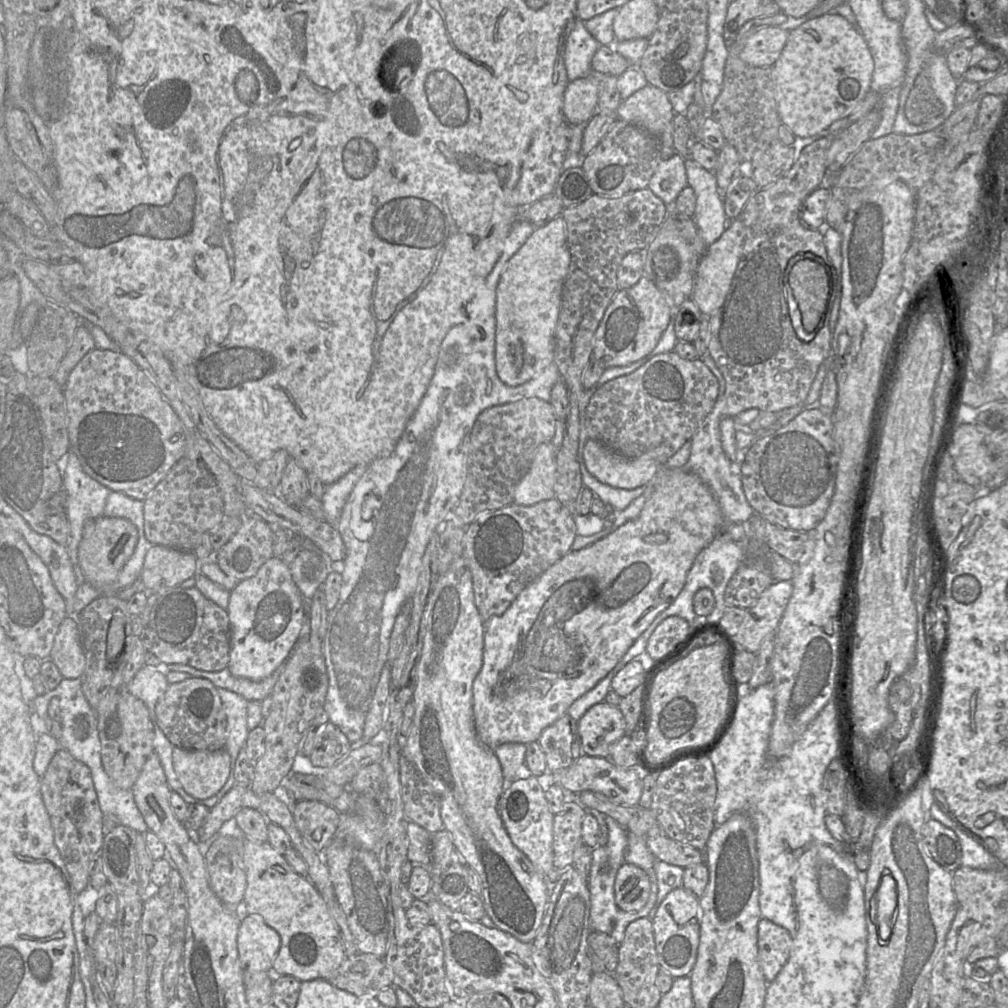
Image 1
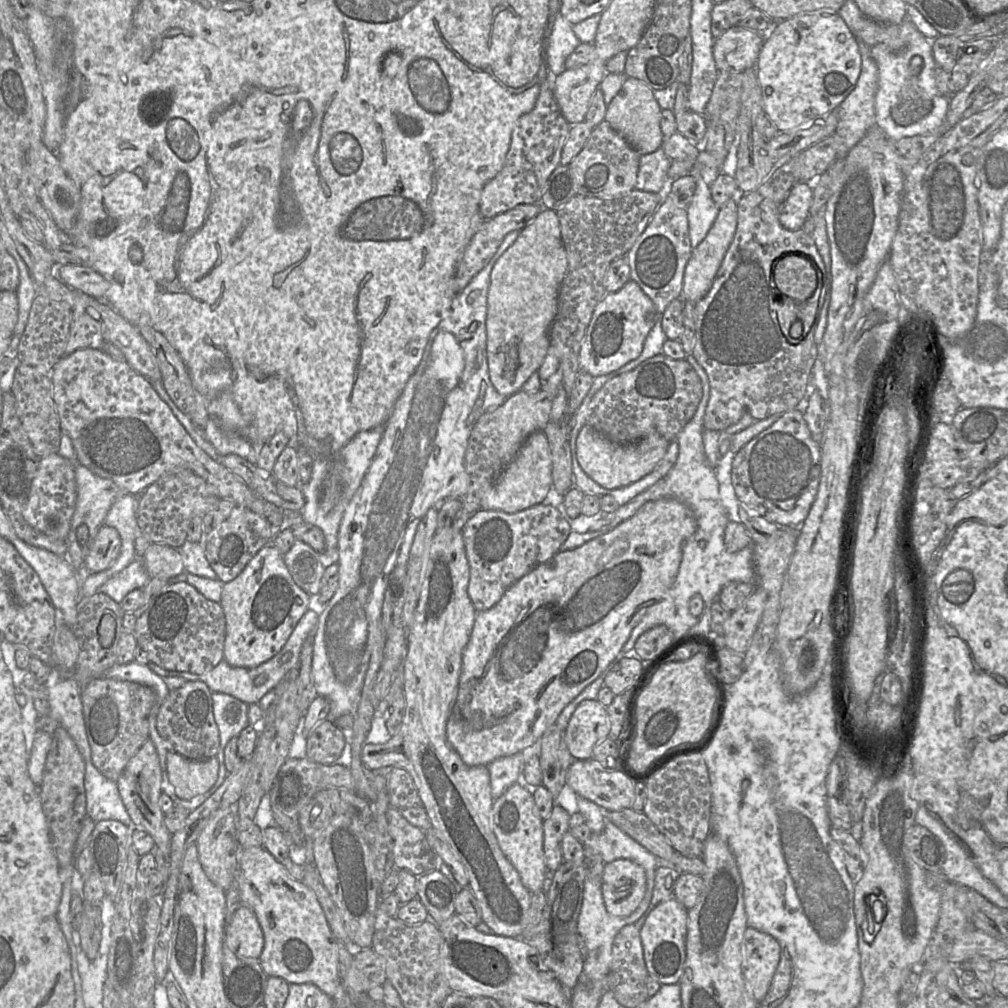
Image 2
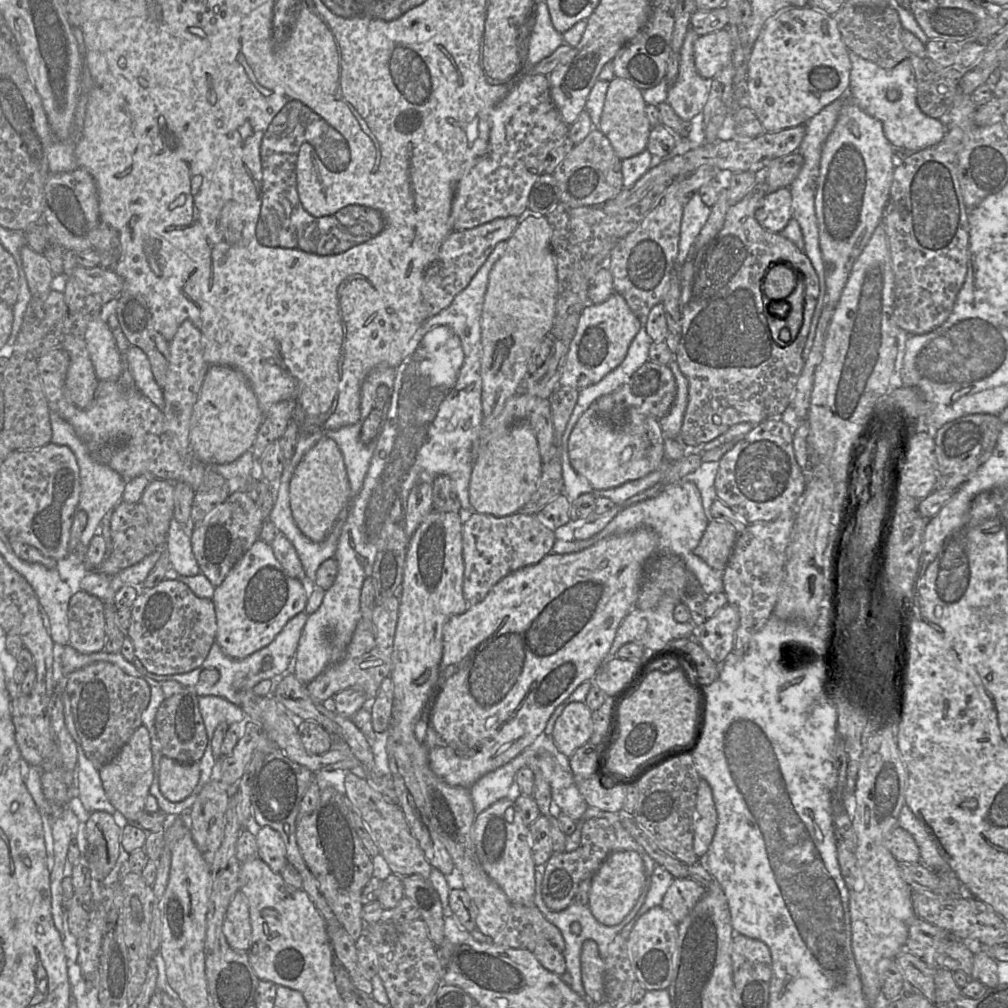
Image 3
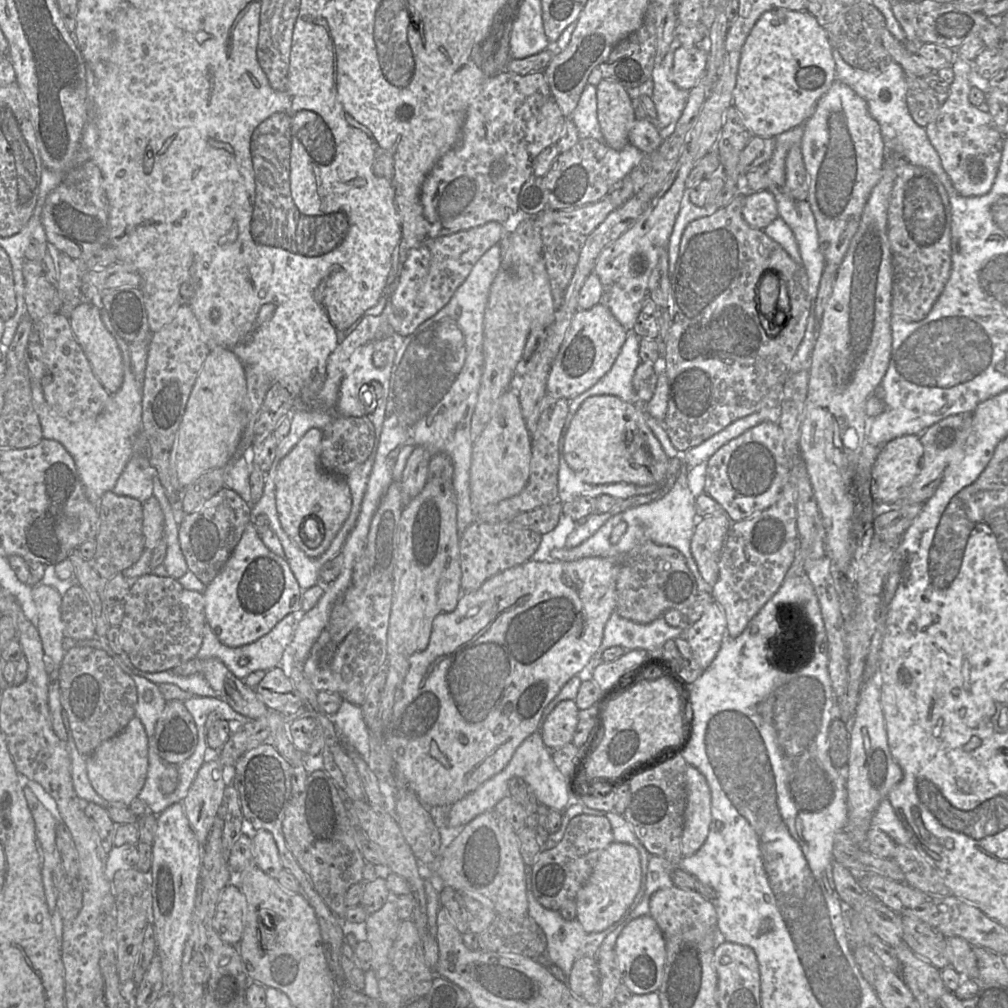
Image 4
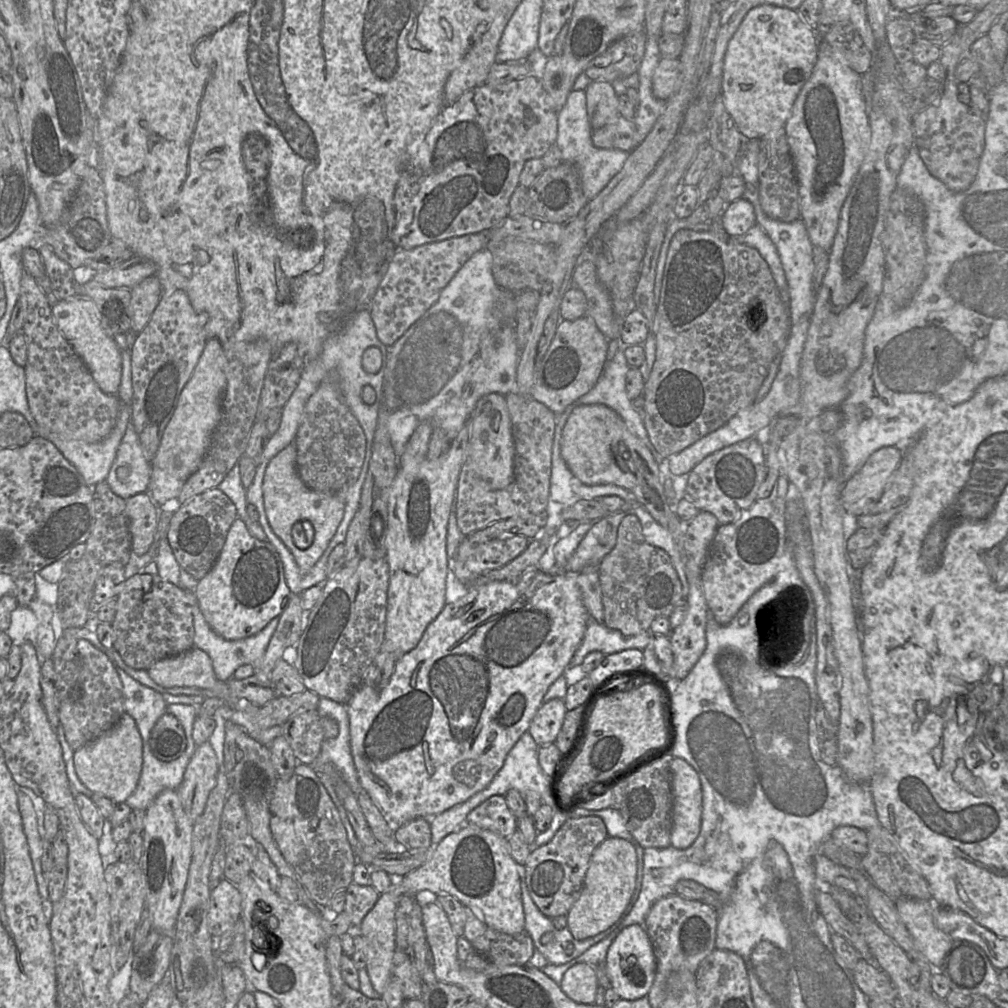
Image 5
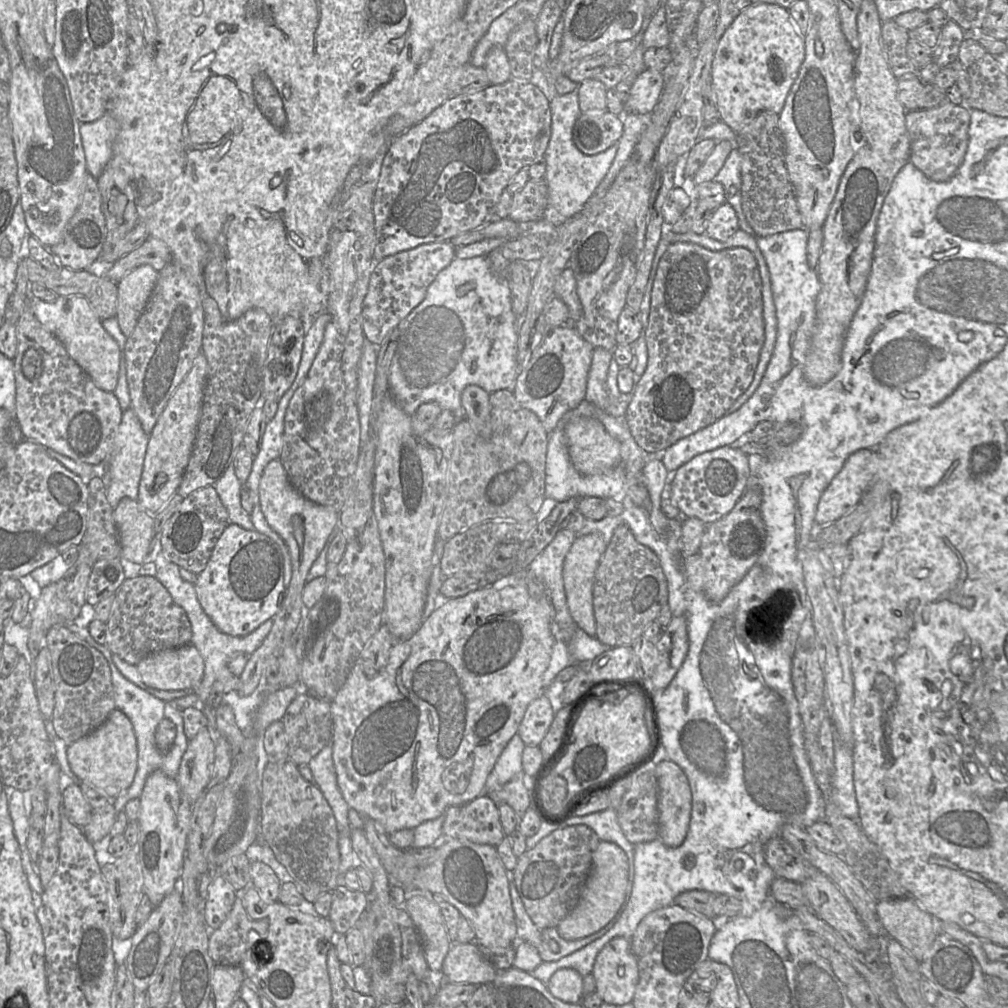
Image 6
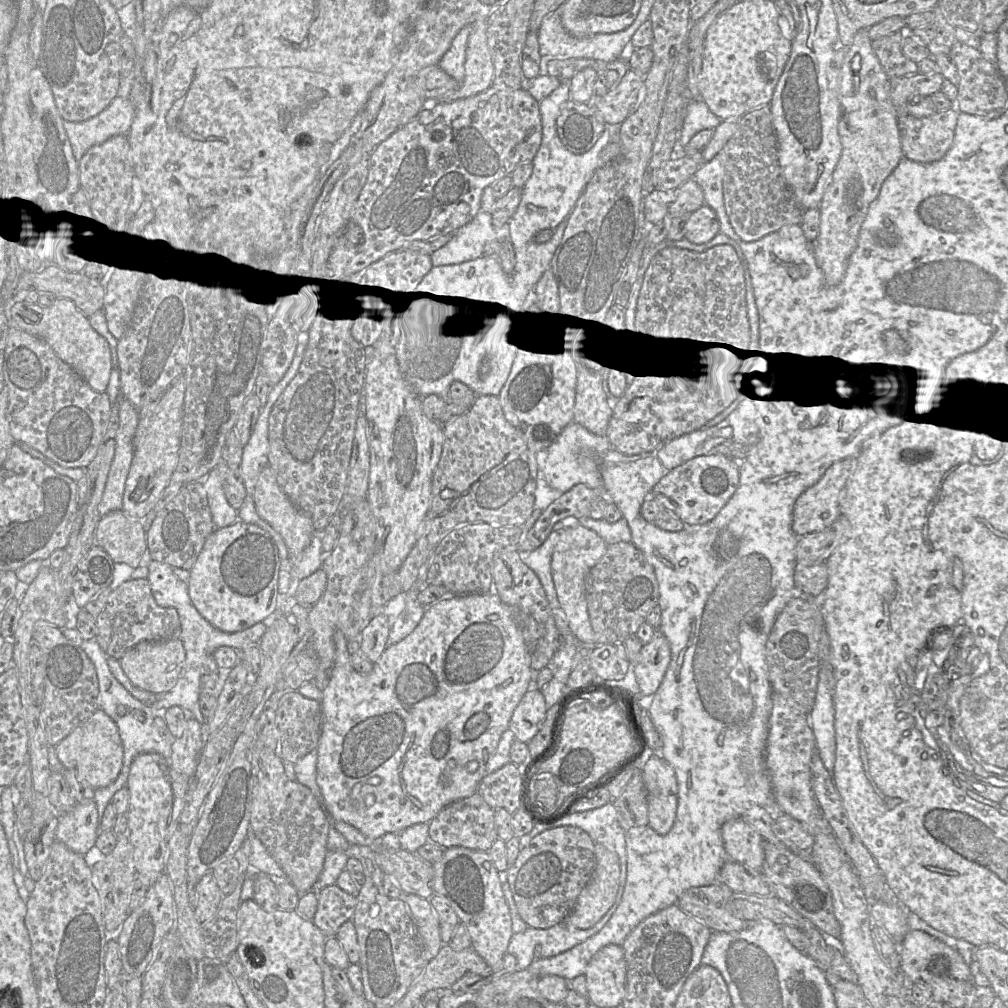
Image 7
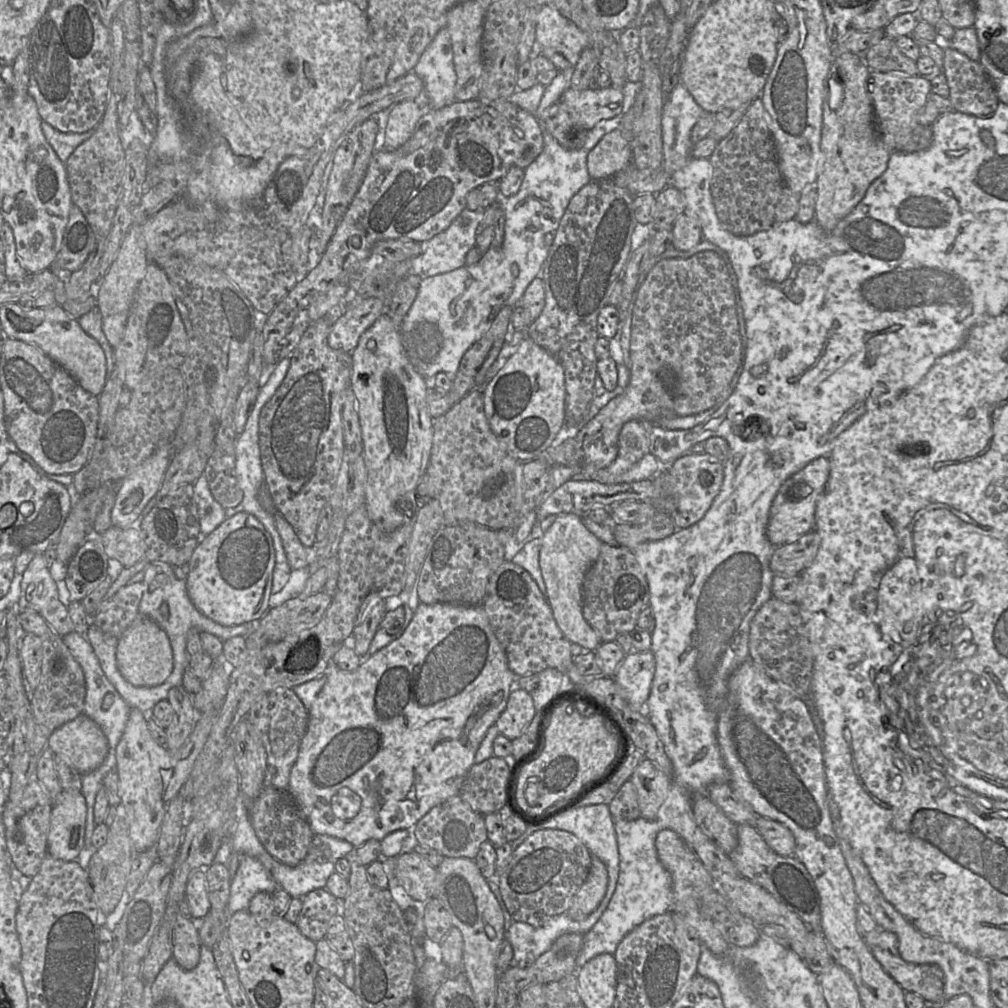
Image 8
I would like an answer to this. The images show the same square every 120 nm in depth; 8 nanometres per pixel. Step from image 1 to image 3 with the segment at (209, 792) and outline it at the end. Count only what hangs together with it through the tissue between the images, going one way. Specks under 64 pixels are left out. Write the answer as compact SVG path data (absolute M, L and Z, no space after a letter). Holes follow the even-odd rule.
M163 756L160 761L159 787L165 798L180 802L189 797L200 778L199 763L183 764Z

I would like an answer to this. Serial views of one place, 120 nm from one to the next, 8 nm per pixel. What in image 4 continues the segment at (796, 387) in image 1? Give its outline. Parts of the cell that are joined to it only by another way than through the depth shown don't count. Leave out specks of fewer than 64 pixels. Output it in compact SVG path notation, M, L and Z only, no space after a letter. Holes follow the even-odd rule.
M745 195L735 196L729 205L720 208L712 216L706 216L695 220L685 228L680 242L675 269L670 275L669 311L671 314L671 324L665 342L665 354L663 357L664 372L668 381L668 407L662 422L672 445L680 454L698 446L738 419L765 408L782 405L784 385L791 375L791 362L804 337L807 320L811 312L811 298L808 292L808 277L805 268L801 263L794 261L791 256L777 242L767 236L763 230L754 229L747 224L742 215L745 197ZM767 273L775 273L780 279L778 298L782 295L782 285L788 291L788 313L785 313L779 308L778 321L781 320L780 315L784 318L781 329L775 327L776 318L772 315L773 305L767 306L762 302L762 299L758 298L759 283L762 277Z

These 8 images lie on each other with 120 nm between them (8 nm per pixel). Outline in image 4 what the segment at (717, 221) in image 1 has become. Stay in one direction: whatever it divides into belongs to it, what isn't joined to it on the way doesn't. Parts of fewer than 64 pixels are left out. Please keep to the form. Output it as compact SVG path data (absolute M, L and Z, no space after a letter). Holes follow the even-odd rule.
M684 196L667 247L668 270L670 272L670 275L675 269L676 261L679 254L680 242L685 228L691 222L706 216L707 210L704 207L695 206L690 202L687 196Z

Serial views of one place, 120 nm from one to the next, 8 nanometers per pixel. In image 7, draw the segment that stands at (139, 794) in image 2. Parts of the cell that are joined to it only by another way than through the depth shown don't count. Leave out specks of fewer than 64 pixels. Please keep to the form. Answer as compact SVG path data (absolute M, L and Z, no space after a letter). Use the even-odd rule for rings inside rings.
M101 709L59 742L55 750L63 766L75 771L83 782L94 789L111 785L118 778L123 767L124 750L118 727Z

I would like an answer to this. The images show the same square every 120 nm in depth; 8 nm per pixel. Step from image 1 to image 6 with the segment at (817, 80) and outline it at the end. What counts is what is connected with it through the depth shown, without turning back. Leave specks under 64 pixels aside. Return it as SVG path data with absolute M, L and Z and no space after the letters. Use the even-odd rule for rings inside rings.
M756 3L743 9L718 41L711 88L720 119L739 133L762 111L782 111L805 57L805 41L788 9Z

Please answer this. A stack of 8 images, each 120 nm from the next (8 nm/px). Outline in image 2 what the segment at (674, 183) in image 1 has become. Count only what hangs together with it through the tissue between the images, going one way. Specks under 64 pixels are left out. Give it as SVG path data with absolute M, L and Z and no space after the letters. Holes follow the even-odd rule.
M661 148L641 155L635 189L658 193L662 200L669 196L673 183L668 177L671 162L672 160Z

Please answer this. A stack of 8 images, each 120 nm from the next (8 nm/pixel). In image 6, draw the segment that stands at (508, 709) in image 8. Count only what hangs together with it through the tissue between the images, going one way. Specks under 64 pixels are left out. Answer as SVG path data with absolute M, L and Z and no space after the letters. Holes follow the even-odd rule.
M542 694L528 705L517 734L526 746L539 746L546 736L554 716L555 712L550 700Z

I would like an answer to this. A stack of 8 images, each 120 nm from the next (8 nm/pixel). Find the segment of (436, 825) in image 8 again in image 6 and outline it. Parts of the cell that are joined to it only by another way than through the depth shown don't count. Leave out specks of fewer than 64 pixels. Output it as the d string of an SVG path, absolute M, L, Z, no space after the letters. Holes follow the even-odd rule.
M486 794L448 808L444 817L442 840L466 839L496 847L505 838L498 805Z

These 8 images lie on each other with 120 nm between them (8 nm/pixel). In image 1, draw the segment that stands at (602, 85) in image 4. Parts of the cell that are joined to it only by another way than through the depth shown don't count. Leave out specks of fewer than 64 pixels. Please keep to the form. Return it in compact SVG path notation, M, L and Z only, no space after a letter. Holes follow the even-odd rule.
M650 84L622 100L616 109L619 120L632 123L672 147L672 120L676 114L667 92Z

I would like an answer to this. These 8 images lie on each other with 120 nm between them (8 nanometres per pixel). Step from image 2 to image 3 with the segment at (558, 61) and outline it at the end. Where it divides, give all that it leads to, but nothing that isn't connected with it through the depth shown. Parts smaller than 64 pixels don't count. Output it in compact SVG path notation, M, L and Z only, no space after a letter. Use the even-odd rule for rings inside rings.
M542 3L537 8L529 60L532 65L551 55L559 46L564 44L563 34L558 32L551 21L548 6Z

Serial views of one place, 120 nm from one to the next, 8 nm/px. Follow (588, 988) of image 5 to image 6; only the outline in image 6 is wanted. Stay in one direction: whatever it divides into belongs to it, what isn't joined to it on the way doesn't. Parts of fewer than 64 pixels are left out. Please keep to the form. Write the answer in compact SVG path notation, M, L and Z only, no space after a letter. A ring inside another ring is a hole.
M563 968L554 972L547 988L551 994L567 1003L580 1003L583 998L583 976L572 968Z

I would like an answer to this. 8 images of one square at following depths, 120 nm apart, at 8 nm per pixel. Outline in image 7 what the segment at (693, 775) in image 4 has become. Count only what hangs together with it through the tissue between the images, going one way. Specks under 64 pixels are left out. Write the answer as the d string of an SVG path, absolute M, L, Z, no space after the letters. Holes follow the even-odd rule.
M652 754L643 765L642 778L648 793L648 826L660 835L674 825L678 805L678 785L674 769Z

